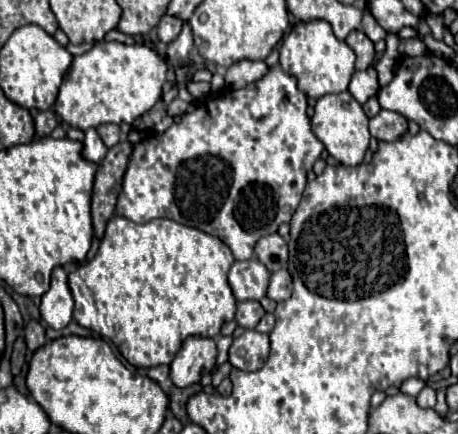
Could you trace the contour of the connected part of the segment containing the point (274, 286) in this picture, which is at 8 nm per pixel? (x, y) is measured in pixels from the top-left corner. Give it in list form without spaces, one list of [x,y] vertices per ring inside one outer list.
[[[277,270],[271,274],[271,282],[269,282],[269,290],[267,296],[275,302],[283,302],[289,300],[293,292],[293,284],[291,284],[291,276],[287,270]]]

